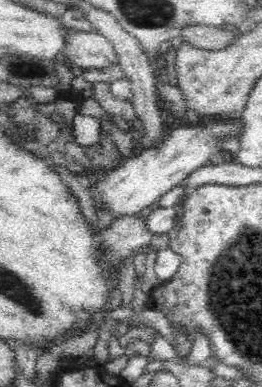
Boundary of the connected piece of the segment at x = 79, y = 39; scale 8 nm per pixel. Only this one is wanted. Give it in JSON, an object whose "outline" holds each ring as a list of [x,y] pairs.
{"outline":[[[68,29],[65,46],[65,56],[73,68],[98,71],[119,63],[114,44],[100,33]]]}

